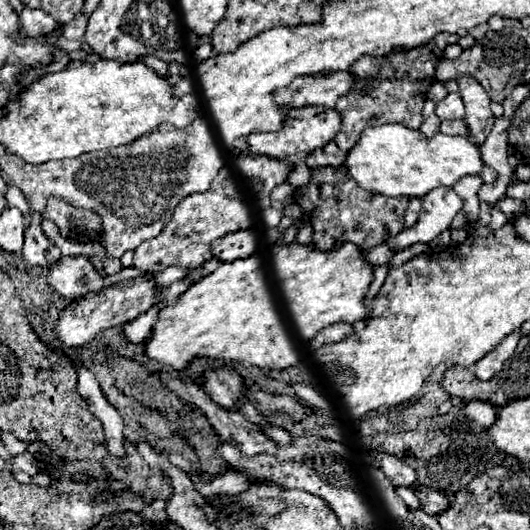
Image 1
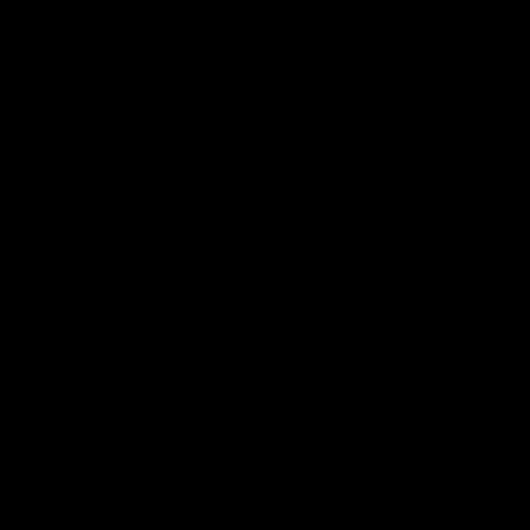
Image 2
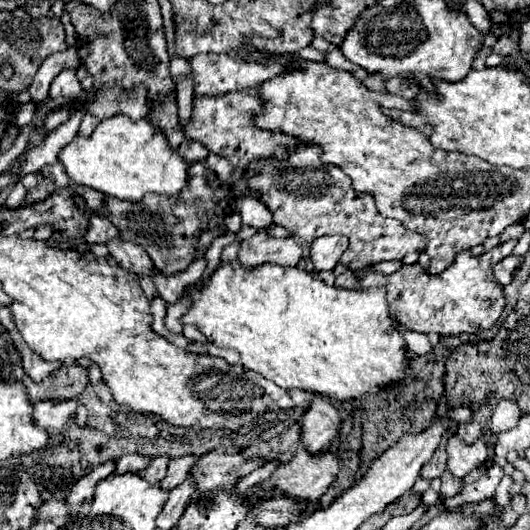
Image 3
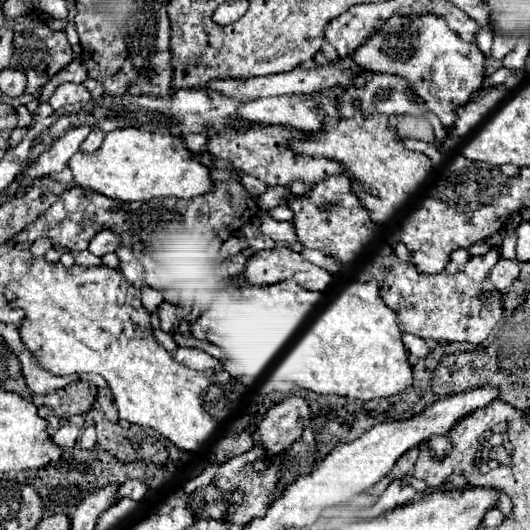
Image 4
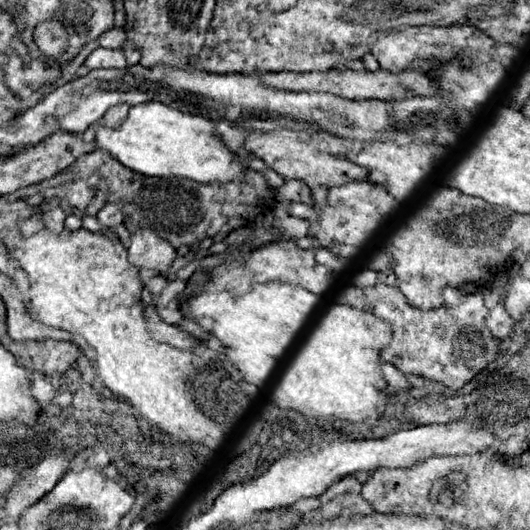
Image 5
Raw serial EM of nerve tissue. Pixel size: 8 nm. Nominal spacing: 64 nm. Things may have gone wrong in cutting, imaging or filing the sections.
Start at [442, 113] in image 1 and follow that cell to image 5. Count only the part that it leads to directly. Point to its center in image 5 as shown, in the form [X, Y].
[102, 58]

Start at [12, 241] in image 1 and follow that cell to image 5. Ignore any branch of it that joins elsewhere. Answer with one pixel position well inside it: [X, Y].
[523, 296]

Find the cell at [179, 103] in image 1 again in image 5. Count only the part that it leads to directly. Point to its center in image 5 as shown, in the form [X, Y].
[515, 162]

